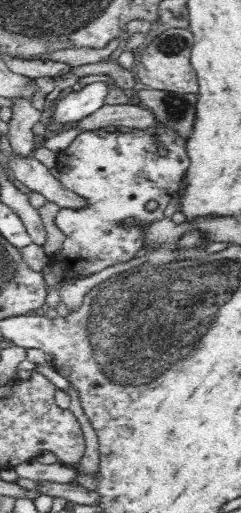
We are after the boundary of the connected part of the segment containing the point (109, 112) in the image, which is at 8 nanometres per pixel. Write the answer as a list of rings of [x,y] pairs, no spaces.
[[[118,104],[104,105],[92,114],[68,124],[71,128],[80,128],[83,132],[103,129],[106,126],[128,126],[133,129],[148,128],[155,124],[151,110],[139,105]]]

